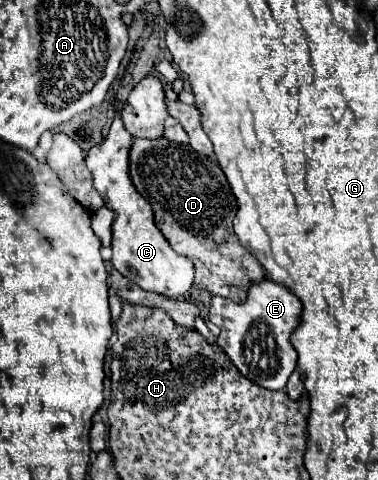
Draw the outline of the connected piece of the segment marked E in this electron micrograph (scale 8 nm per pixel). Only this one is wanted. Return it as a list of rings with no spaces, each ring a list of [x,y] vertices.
[[[261,279],[249,287],[245,303],[213,297],[209,321],[221,329],[217,341],[243,377],[249,377],[249,381],[263,389],[283,391],[287,379],[297,367],[297,353],[289,343],[289,335],[299,325],[299,311],[301,301],[285,285]]]

